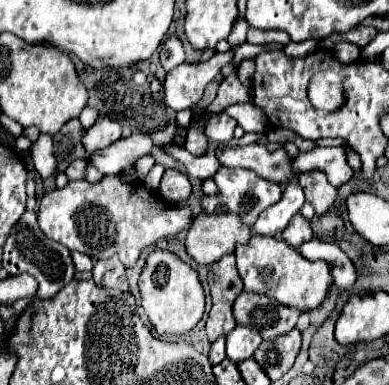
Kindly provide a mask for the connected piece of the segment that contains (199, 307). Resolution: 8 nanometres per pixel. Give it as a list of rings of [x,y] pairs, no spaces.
[[[155,250],[149,254],[147,264],[139,278],[139,292],[141,292],[141,306],[159,338],[163,336],[181,336],[197,326],[203,318],[205,310],[205,294],[197,272],[183,264],[175,254],[165,250]]]

